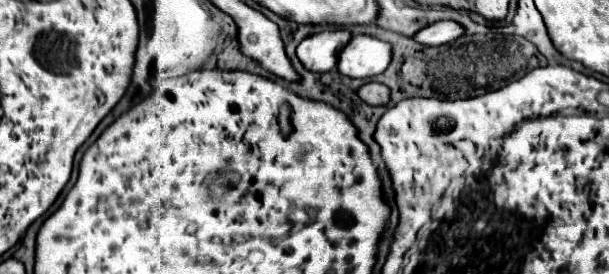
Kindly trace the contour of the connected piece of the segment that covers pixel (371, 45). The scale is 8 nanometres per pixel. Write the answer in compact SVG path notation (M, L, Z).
M354 35L338 59L338 73L354 79L376 77L390 65L392 51L386 41L372 35Z

